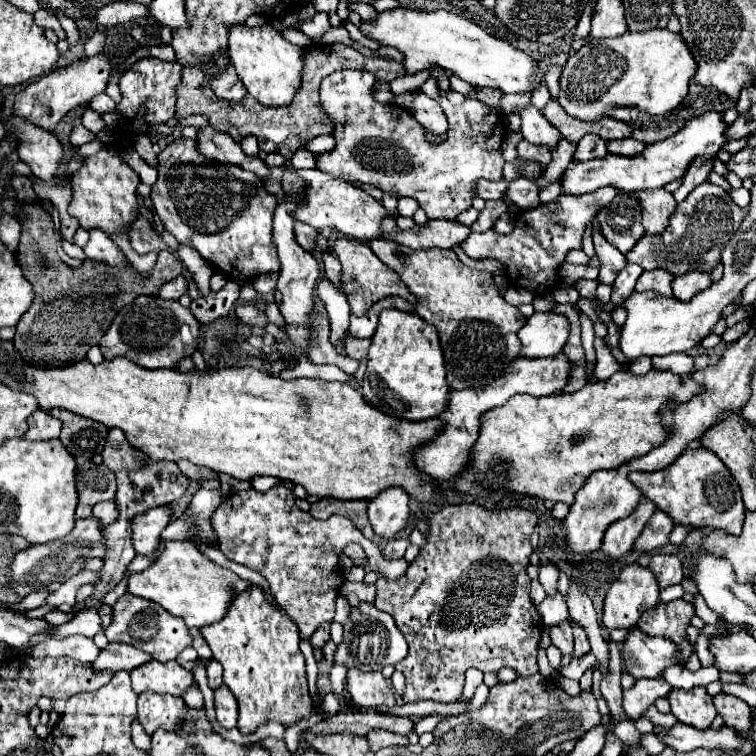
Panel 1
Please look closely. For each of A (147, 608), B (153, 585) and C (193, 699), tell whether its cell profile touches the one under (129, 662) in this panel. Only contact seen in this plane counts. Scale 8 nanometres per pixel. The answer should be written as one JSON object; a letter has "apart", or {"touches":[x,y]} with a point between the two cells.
{"A":{"touches":[134,647]},"B":"apart","C":"apart"}

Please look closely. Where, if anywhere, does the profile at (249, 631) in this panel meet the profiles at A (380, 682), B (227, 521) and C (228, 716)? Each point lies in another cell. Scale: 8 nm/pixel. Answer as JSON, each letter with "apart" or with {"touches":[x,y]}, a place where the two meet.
{"A":"apart","B":{"touches":[294,623]},"C":{"touches":[236,701]}}

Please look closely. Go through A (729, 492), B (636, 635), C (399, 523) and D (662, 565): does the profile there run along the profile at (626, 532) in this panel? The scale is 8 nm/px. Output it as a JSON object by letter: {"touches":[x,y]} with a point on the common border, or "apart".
{"A":{"touches":[650,501]},"B":"apart","C":"apart","D":"apart"}

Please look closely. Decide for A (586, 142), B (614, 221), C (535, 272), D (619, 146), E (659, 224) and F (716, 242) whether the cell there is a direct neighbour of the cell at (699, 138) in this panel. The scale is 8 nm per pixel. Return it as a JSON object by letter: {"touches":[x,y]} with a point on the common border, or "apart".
{"A":{"touches":[591,159]},"B":{"touches":[626,191]},"C":{"touches":[592,191]},"D":{"touches":[627,156]},"E":{"touches":[649,188]},"F":"apart"}

